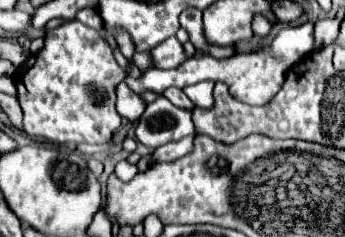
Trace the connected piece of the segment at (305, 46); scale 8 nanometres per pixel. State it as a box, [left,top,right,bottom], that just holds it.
[124,23,313,105]

